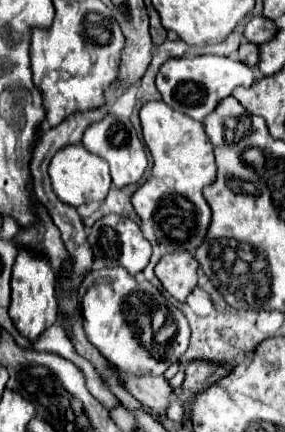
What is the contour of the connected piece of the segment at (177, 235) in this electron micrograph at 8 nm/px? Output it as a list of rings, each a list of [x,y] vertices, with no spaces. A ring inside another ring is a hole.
[[[148,102],[140,110],[142,138],[152,152],[152,178],[146,180],[132,196],[132,206],[142,222],[148,222],[154,236],[170,252],[196,252],[208,234],[212,210],[202,194],[204,186],[216,180],[214,146],[204,132],[204,124],[168,108],[164,102]]]

